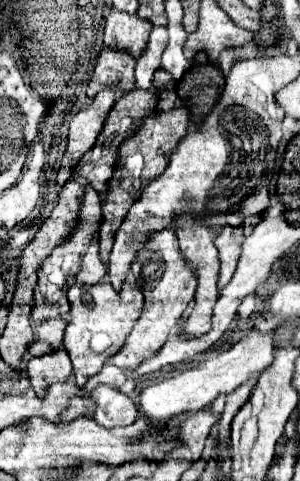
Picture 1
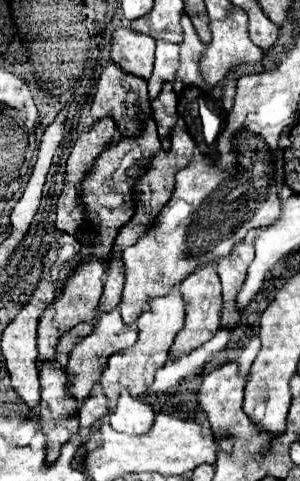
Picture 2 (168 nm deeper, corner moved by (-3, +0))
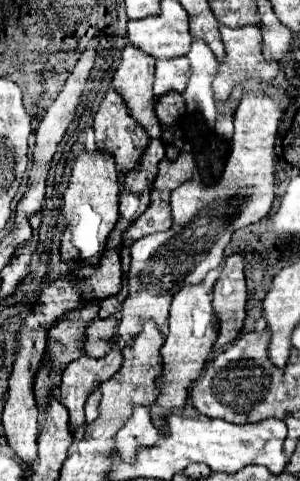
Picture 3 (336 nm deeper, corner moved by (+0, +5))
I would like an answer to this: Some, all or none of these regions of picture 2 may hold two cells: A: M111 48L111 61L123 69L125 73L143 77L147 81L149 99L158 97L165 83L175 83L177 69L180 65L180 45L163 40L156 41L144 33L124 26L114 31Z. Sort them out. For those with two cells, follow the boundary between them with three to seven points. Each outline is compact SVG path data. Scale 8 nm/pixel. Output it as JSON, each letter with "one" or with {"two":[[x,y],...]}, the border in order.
{"A":{"two":[[156,41],[153,68],[148,80]]}}

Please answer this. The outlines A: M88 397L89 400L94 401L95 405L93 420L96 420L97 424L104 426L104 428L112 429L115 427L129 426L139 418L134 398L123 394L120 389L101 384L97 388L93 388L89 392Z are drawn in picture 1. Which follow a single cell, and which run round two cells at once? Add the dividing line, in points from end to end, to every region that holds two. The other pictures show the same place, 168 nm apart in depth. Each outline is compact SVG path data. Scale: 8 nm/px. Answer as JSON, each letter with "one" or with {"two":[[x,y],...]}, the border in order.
{"A":"one"}

